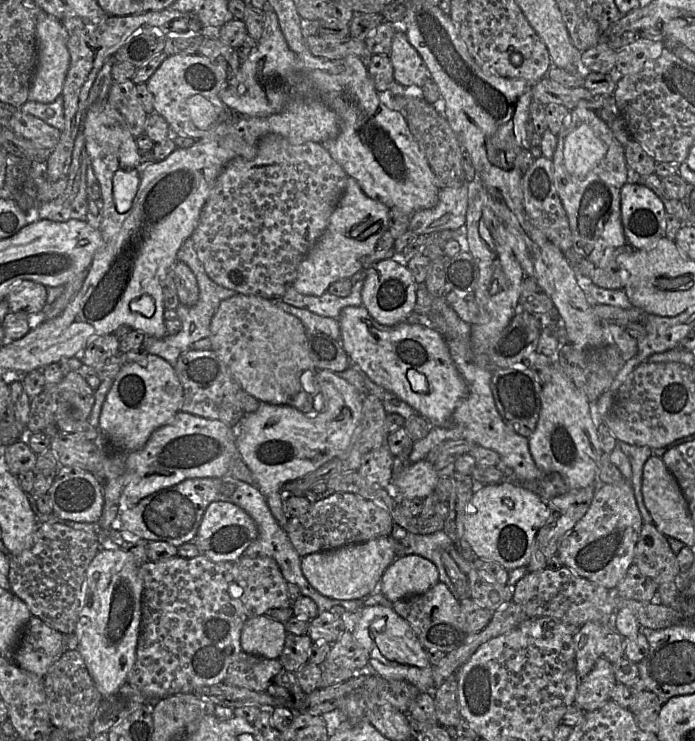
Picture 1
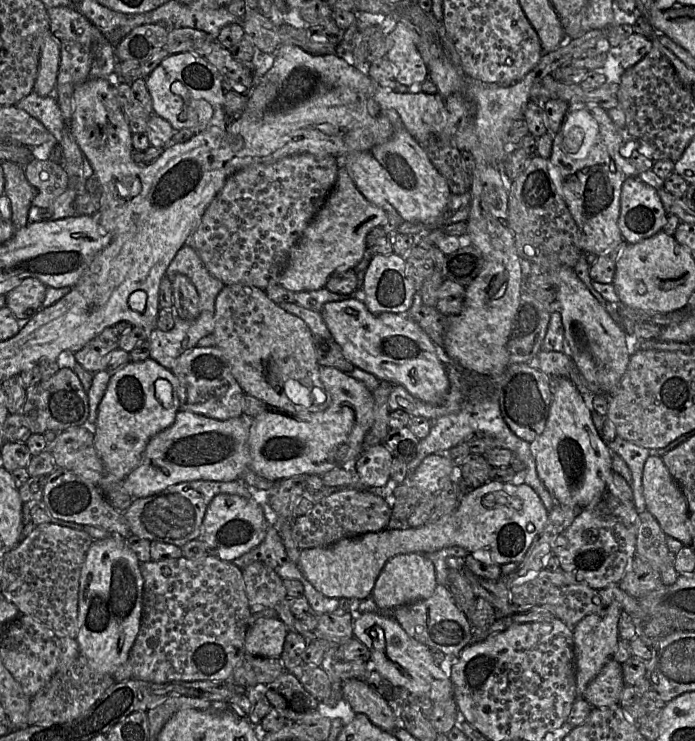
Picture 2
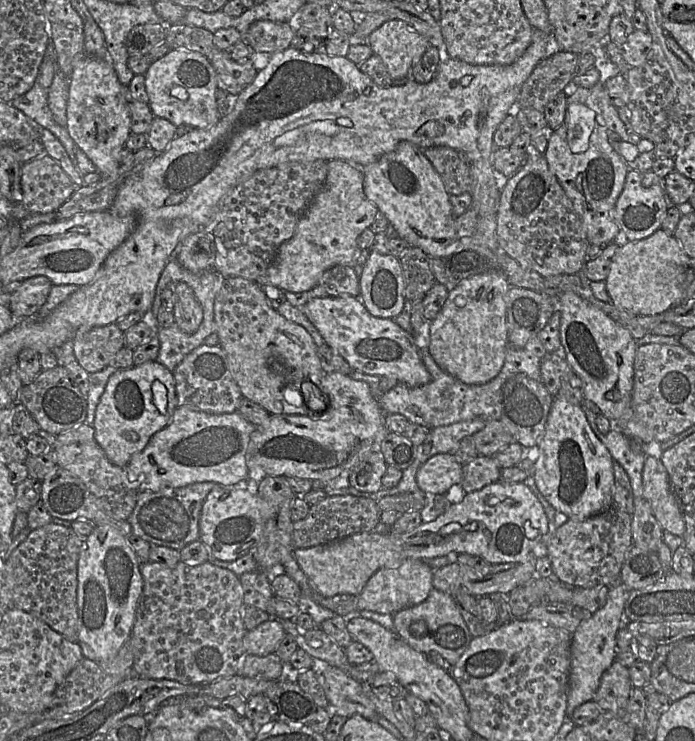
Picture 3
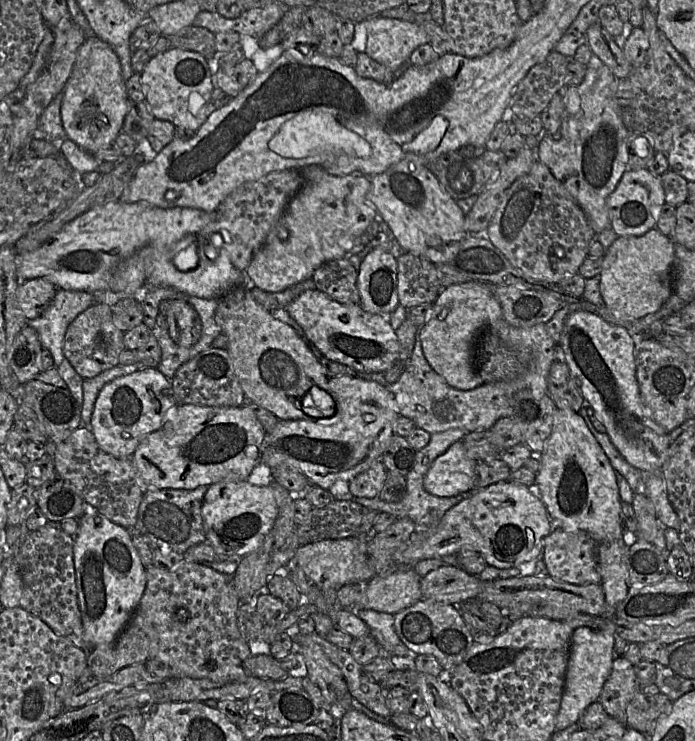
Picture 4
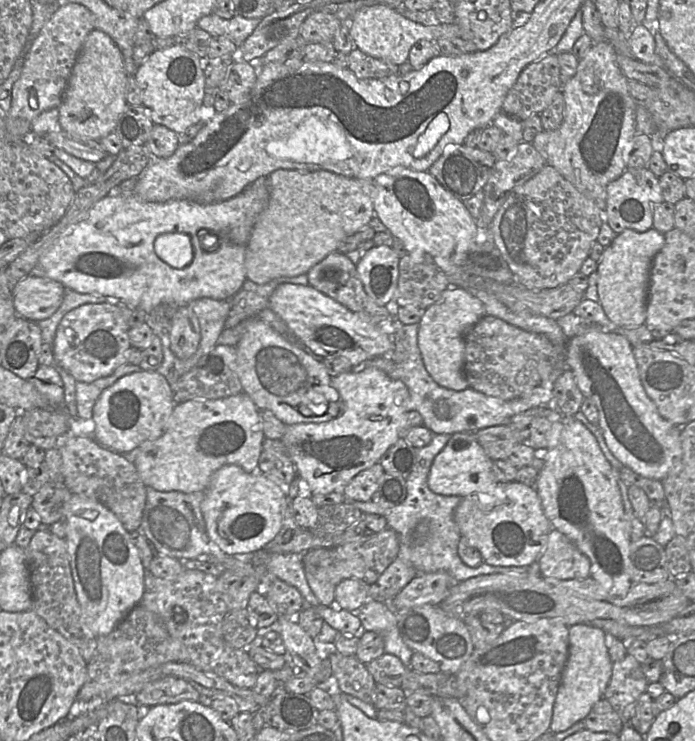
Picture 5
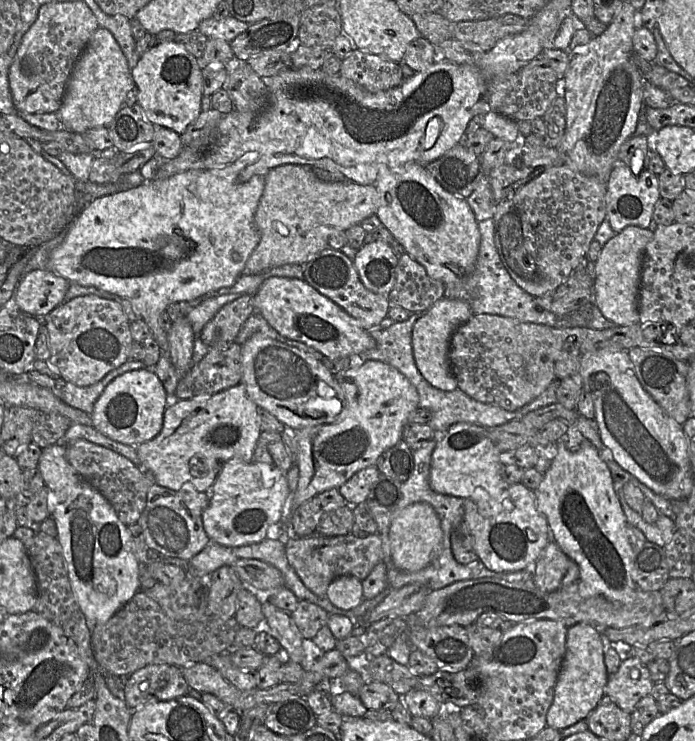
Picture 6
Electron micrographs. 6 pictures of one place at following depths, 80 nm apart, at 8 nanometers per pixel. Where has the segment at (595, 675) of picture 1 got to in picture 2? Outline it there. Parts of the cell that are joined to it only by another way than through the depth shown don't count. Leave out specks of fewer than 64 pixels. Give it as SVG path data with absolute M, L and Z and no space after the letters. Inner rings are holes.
M610 659L589 683L582 698L593 708L620 706L620 696L625 686L622 665Z

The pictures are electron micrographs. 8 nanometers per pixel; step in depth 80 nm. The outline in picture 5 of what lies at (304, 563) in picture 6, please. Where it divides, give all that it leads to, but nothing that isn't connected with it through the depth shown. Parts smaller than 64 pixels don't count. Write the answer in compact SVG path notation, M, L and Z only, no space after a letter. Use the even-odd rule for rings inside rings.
M387 528L369 537L362 537L357 541L328 549L332 549L332 562L330 564L318 566L313 564L304 565L309 587L323 606L336 604L334 601L335 588L344 579L355 578L362 580L368 585L375 584L385 569L397 558L399 539L395 531Z

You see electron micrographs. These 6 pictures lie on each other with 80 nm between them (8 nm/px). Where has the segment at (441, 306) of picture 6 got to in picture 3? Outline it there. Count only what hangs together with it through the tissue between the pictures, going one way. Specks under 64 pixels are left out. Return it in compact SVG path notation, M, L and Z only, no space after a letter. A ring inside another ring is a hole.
M499 271L458 282L430 323L429 353L446 373L469 385L482 385L501 371L509 344L505 296L511 285Z

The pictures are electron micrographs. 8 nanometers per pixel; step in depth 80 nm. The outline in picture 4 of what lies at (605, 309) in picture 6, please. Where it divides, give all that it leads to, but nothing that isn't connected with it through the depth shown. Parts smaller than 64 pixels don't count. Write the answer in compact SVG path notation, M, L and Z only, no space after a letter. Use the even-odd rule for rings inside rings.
M657 227L642 236L619 236L606 250L600 278L600 292L604 305L618 320L634 322L661 309L671 295L670 274L675 259L675 242Z

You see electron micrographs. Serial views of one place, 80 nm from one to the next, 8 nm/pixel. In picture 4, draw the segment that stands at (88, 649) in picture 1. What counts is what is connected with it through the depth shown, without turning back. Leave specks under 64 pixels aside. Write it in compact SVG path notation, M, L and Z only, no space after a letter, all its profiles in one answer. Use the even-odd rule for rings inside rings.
M87 503L78 522L73 558L84 633L93 646L111 643L127 626L139 605L146 588L146 568L127 529Z

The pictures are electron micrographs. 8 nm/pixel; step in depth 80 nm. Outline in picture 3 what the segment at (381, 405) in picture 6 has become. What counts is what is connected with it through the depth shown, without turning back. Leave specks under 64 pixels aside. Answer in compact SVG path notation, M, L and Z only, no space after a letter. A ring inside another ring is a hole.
M327 373L323 377L323 391L327 394L328 408L320 415L271 415L269 422L258 426L254 432L254 454L249 459L249 477L257 482L266 476L284 476L310 479L312 481L329 482L337 477L347 477L352 469L365 457L380 450L380 445L389 433L387 428L387 415L382 410L378 398L374 395L370 386L363 381L355 380L342 373Z

